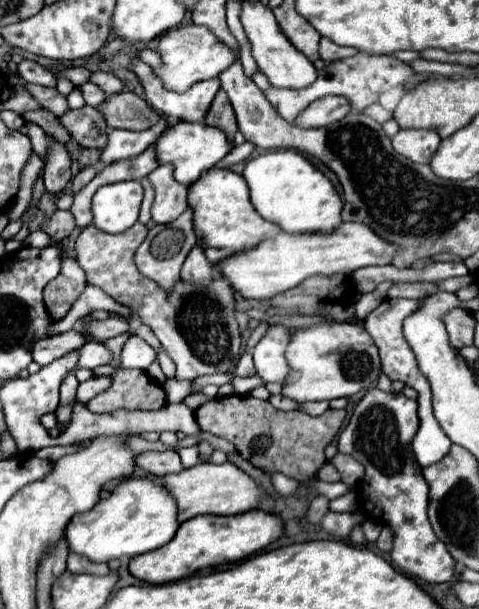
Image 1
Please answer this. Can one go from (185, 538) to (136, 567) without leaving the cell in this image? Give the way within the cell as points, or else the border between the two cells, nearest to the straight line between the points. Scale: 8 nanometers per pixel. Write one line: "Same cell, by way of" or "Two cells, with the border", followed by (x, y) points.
Same cell, by way of (152, 570)

